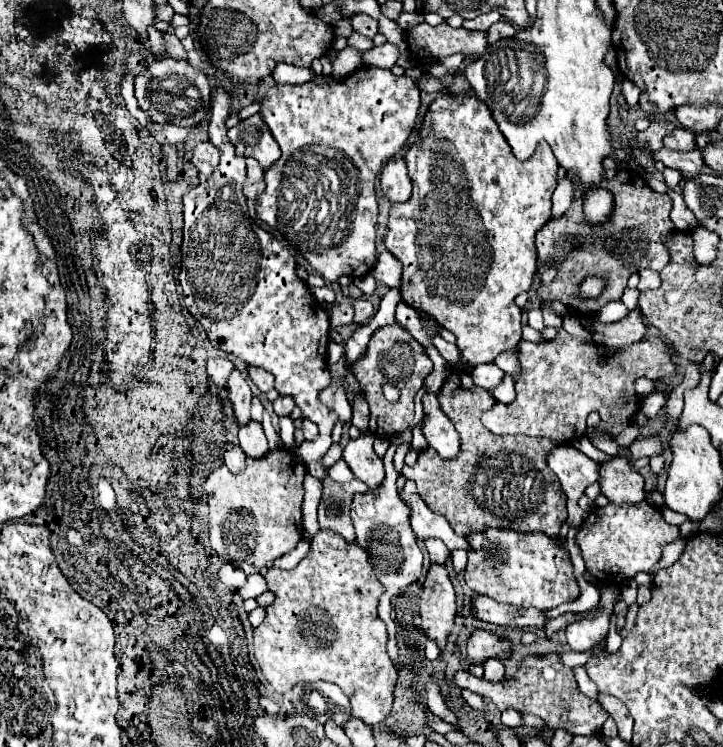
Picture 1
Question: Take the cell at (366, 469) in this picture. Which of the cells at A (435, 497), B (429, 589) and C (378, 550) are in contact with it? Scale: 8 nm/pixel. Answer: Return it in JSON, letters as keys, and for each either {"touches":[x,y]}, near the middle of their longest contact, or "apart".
{"A":"apart","B":"apart","C":{"touches":[384,475]}}

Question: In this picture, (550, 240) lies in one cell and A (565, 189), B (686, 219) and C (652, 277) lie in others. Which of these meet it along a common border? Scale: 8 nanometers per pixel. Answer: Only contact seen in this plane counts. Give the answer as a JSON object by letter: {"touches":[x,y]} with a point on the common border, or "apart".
{"A":{"touches":[565,210]},"B":{"touches":[670,210]},"C":{"touches":[648,268]}}

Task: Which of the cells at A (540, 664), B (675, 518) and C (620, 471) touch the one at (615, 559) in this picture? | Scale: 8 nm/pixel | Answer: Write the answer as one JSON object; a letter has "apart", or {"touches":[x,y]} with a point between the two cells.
{"A":"apart","B":{"touches":[665,520]},"C":{"touches":[627,505]}}

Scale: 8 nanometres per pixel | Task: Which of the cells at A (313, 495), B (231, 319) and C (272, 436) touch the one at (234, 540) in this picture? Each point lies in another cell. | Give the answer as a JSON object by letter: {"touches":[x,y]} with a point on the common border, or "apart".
{"A":{"touches":[302,503]},"B":{"touches":[299,457]},"C":{"touches":[276,448]}}

